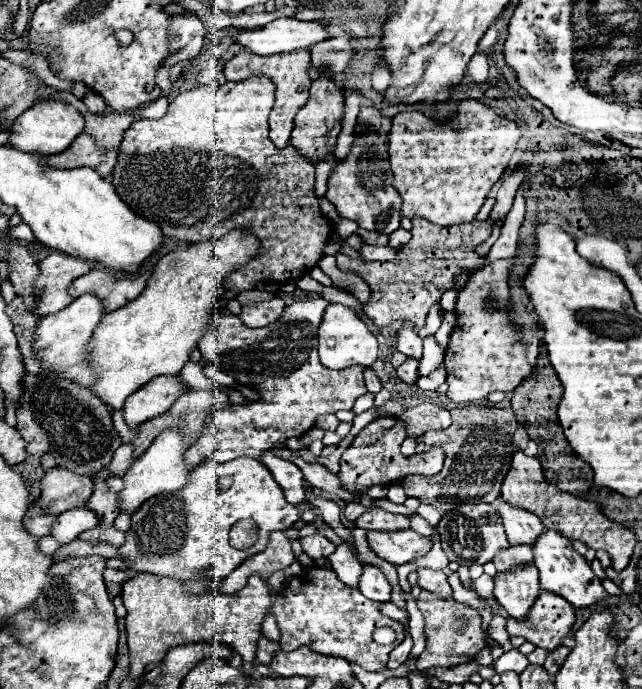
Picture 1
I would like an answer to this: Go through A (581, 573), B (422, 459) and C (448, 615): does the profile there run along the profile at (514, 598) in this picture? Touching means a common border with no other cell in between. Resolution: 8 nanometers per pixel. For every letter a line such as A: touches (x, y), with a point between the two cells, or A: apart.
A: touches (538, 574)
B: apart
C: apart

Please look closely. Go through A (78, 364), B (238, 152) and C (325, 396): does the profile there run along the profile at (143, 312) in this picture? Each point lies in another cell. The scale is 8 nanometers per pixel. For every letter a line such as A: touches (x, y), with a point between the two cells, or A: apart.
A: touches (89, 351)
B: touches (230, 231)
C: touches (208, 331)

